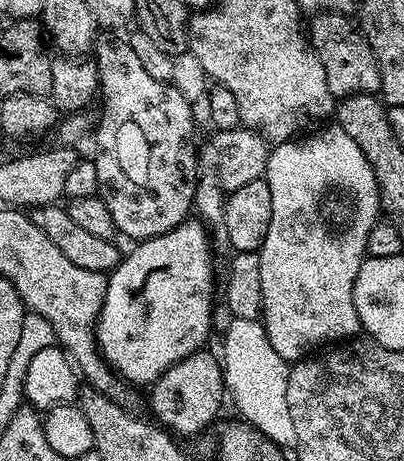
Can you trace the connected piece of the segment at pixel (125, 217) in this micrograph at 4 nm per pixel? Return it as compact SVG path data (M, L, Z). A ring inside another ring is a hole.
M99 40L96 45L96 64L98 67L98 88L100 90L100 105L102 101L102 122L97 122L96 133L98 129L98 154L92 157L94 166L96 167L96 175L98 176L98 193L102 202L108 207L108 215L112 219L115 230L119 234L122 233L126 237L131 237L131 242L147 241L156 235L164 235L168 231L176 228L181 221L187 220L191 216L194 207L194 192L196 191L196 183L200 166L198 166L198 153L194 150L194 109L195 106L188 100L184 99L184 95L180 95L180 91L174 85L169 83L163 84L161 81L152 79L152 75L148 75L148 71L144 71L144 67L140 64L136 51L132 51L129 40L122 41L102 41Z

